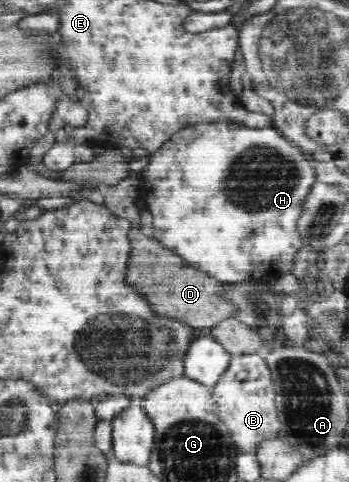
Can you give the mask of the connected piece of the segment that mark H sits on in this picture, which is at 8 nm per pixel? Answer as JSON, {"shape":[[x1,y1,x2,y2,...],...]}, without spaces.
{"shape":[[217,121,216,123,199,123,189,125,187,128,175,132,160,150,155,153,147,153,149,164,137,175,141,184,138,186,140,198,145,198,147,208,153,217,153,228,155,239,159,239,163,246,167,246,173,252,185,259,189,265,197,267,199,270,211,275,214,279,224,283,237,283,247,280,261,280,265,283,273,281,282,274,289,274,293,270,295,264,295,254,305,247,303,237,297,234,297,225,295,222,299,220,299,214,303,212,303,204,307,200,307,194,311,190,311,186,315,184,314,165,311,160,307,160,307,154,303,150,299,150,291,139,285,137,275,128,247,128,247,125,231,124,229,122]]}

